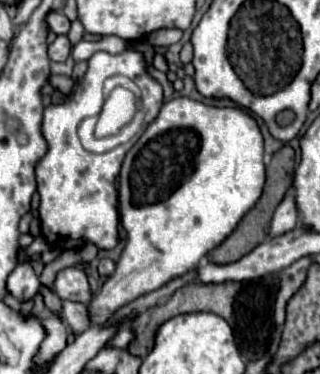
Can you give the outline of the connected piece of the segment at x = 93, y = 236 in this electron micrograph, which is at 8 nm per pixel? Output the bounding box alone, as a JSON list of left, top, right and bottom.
[36,50,162,250]

